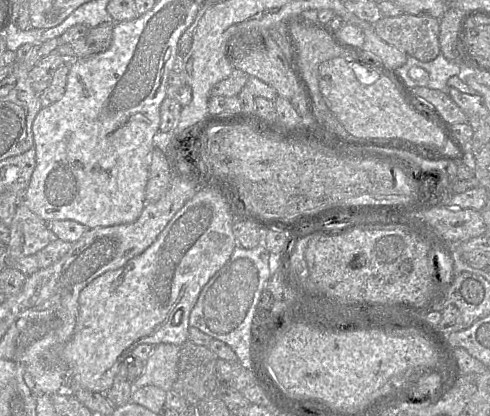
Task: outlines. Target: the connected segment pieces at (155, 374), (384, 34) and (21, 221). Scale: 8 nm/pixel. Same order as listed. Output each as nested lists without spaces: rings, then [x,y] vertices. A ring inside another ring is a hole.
[[[160,343],[154,346],[142,374],[131,383],[133,390],[148,385],[170,390],[177,378],[178,354],[178,345]]]
[[[404,13],[396,17],[382,17],[373,26],[386,43],[421,62],[429,62],[440,54],[439,20]]]
[[[23,199],[18,200],[9,231],[7,251],[11,258],[35,255],[57,239],[49,230],[47,222],[33,213]]]

